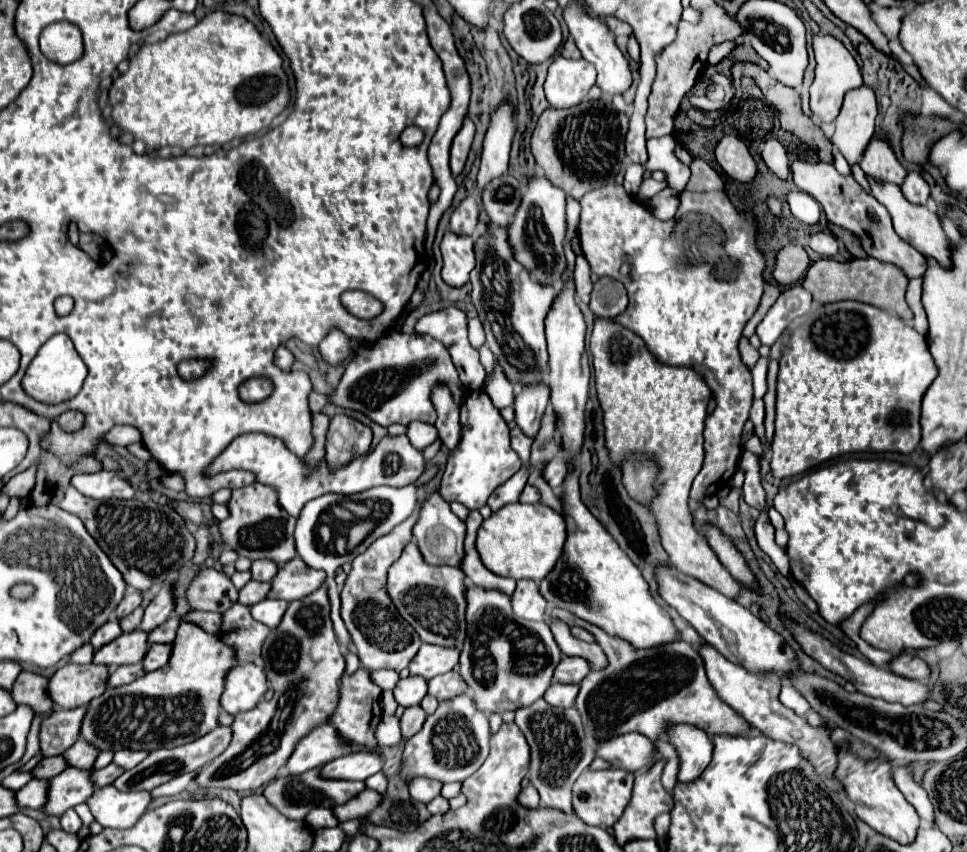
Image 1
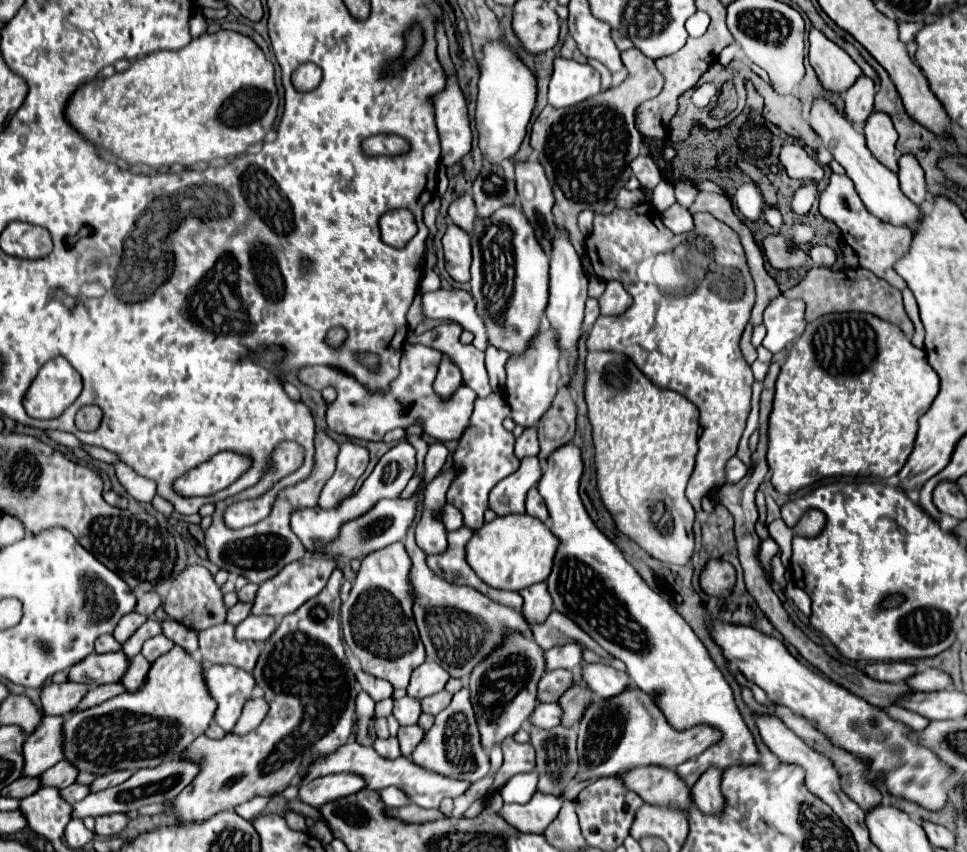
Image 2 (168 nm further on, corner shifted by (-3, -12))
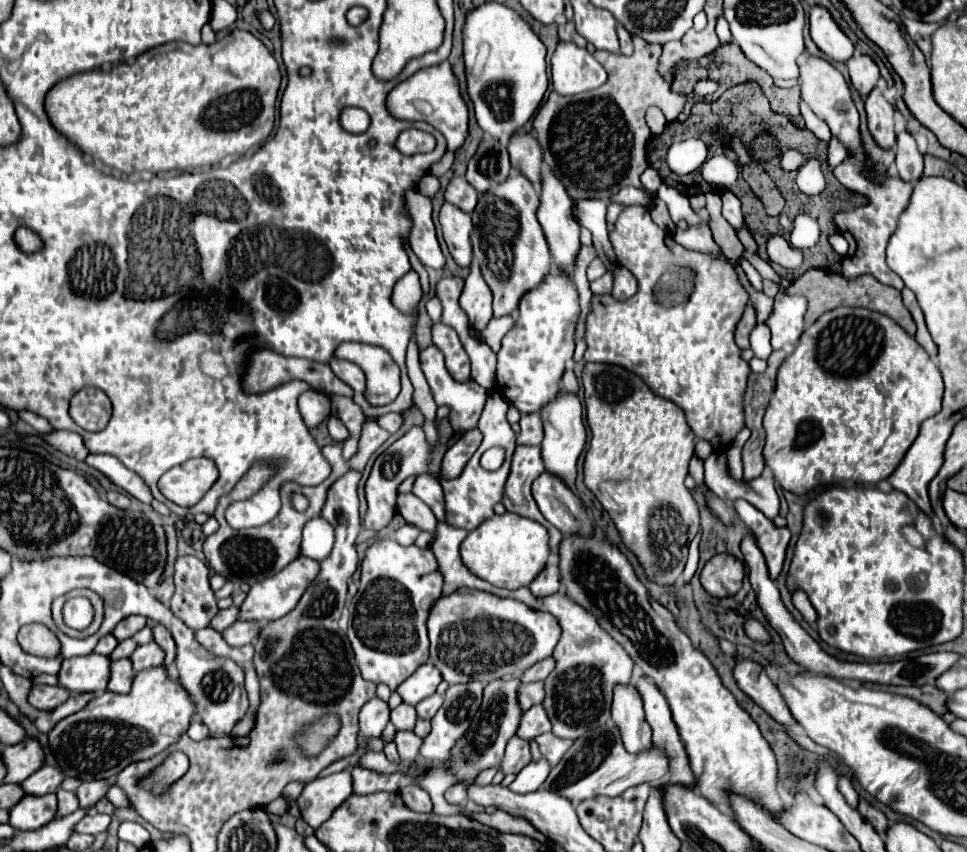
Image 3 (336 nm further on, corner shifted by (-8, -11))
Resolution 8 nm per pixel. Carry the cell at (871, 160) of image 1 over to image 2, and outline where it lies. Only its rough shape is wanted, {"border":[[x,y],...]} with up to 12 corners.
{"border":[[874,112],[864,126],[874,158],[898,174],[898,132],[888,114]]}

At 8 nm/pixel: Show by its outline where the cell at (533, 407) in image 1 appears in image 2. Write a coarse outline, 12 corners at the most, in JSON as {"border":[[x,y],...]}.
{"border":[[544,328],[506,364],[510,418],[532,428],[560,382],[556,338]]}

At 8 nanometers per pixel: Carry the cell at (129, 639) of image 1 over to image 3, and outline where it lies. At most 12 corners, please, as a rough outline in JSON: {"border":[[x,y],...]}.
{"border":[[91,653],[65,659],[59,685],[103,693],[111,659]]}

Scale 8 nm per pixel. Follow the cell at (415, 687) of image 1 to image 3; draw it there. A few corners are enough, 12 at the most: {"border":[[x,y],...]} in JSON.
{"border":[[401,703],[391,711],[397,731],[411,731],[415,707]]}

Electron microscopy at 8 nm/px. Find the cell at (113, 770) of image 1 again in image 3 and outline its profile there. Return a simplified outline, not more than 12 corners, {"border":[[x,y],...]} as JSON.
{"border":[[57,791],[57,815],[61,819],[79,809],[75,793]]}

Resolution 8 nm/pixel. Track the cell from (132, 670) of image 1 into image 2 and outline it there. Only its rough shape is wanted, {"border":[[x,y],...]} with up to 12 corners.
{"border":[[104,684],[92,688],[84,696],[78,710],[98,706],[126,688],[118,684]]}

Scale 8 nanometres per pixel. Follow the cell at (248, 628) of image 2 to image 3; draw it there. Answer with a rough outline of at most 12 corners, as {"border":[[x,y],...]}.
{"border":[[235,621],[221,635],[231,647],[243,647],[259,633],[259,623]]}

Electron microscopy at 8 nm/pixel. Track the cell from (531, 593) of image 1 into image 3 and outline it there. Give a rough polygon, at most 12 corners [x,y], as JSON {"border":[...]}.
{"border":[[547,563],[529,585],[533,595],[561,589],[557,563]]}

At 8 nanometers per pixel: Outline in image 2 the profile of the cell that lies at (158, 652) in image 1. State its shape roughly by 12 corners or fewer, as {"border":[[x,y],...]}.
{"border":[[142,654],[130,658],[122,684],[134,692],[152,664]]}

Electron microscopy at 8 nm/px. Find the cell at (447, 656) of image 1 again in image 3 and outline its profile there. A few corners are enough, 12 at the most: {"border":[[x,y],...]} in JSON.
{"border":[[423,663],[395,691],[415,705],[433,695],[441,675]]}

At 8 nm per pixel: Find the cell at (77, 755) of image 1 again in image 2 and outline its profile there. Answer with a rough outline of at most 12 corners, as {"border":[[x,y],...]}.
{"border":[[68,760],[40,776],[42,786],[68,788],[78,768]]}

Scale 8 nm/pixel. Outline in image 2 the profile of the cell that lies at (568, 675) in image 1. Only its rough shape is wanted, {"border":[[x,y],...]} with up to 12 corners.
{"border":[[546,672],[538,684],[540,702],[558,702],[574,686],[572,672]]}

